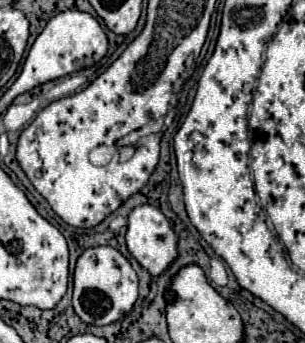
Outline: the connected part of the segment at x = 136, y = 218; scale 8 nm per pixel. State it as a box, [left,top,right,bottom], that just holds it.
[125,205,177,275]

